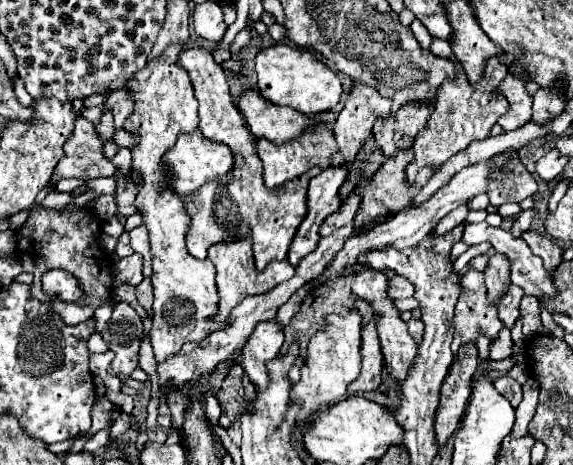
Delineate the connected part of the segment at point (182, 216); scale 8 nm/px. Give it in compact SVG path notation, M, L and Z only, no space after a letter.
M168 46L166 52L148 62L130 82L130 98L134 112L126 120L124 130L136 134L140 142L132 148L130 174L136 182L136 208L142 214L142 224L150 236L152 254L152 286L154 286L154 326L150 330L152 348L156 362L180 352L186 342L200 342L208 332L222 328L224 324L214 322L212 316L218 308L216 268L210 260L198 260L186 250L186 234L190 230L190 216L184 208L182 198L168 186L170 172L164 170L164 154L172 150L178 134L188 134L198 128L198 102L194 88L184 68L176 64L180 46Z

